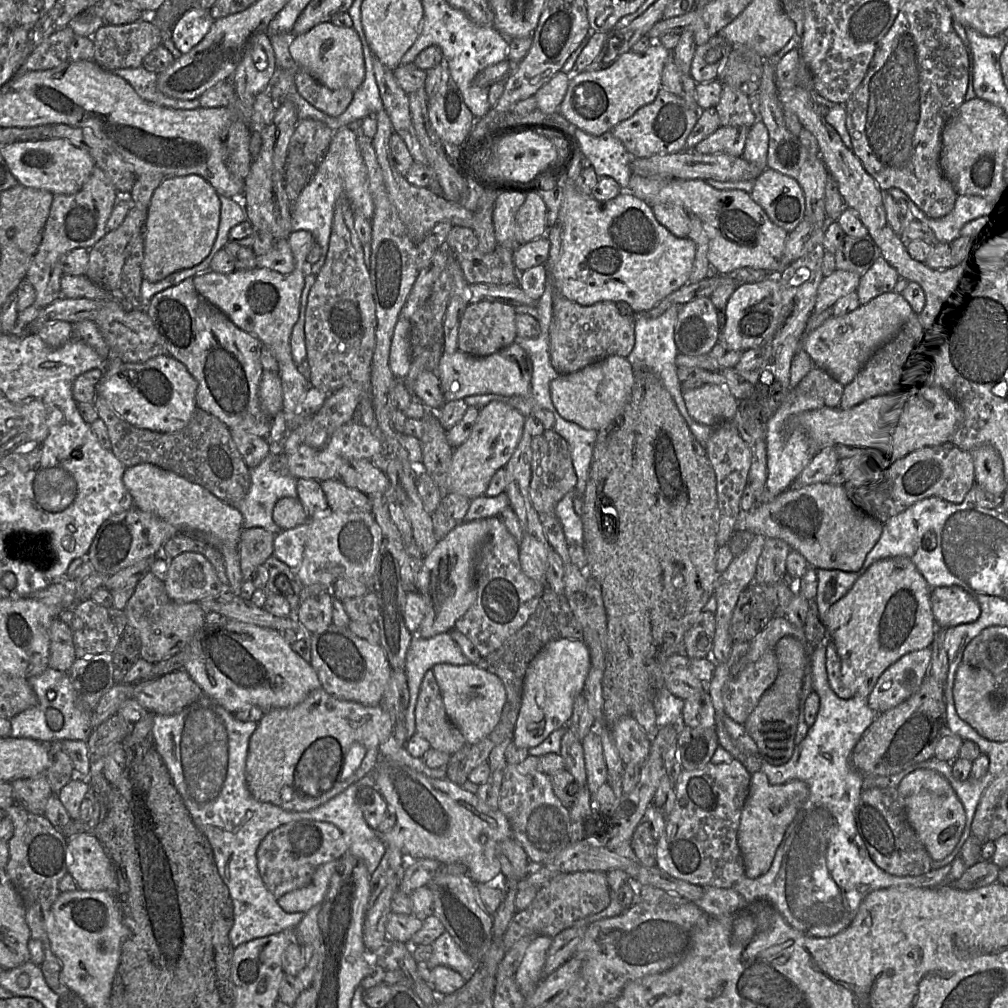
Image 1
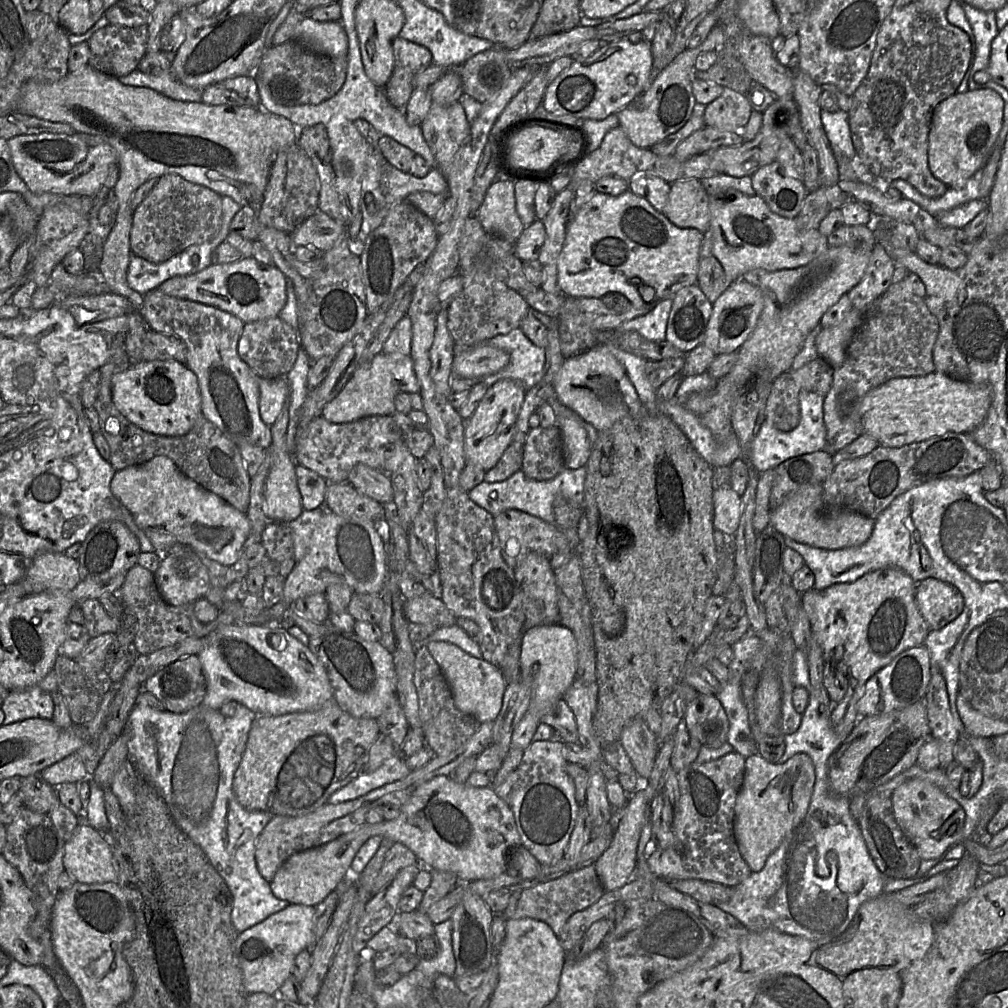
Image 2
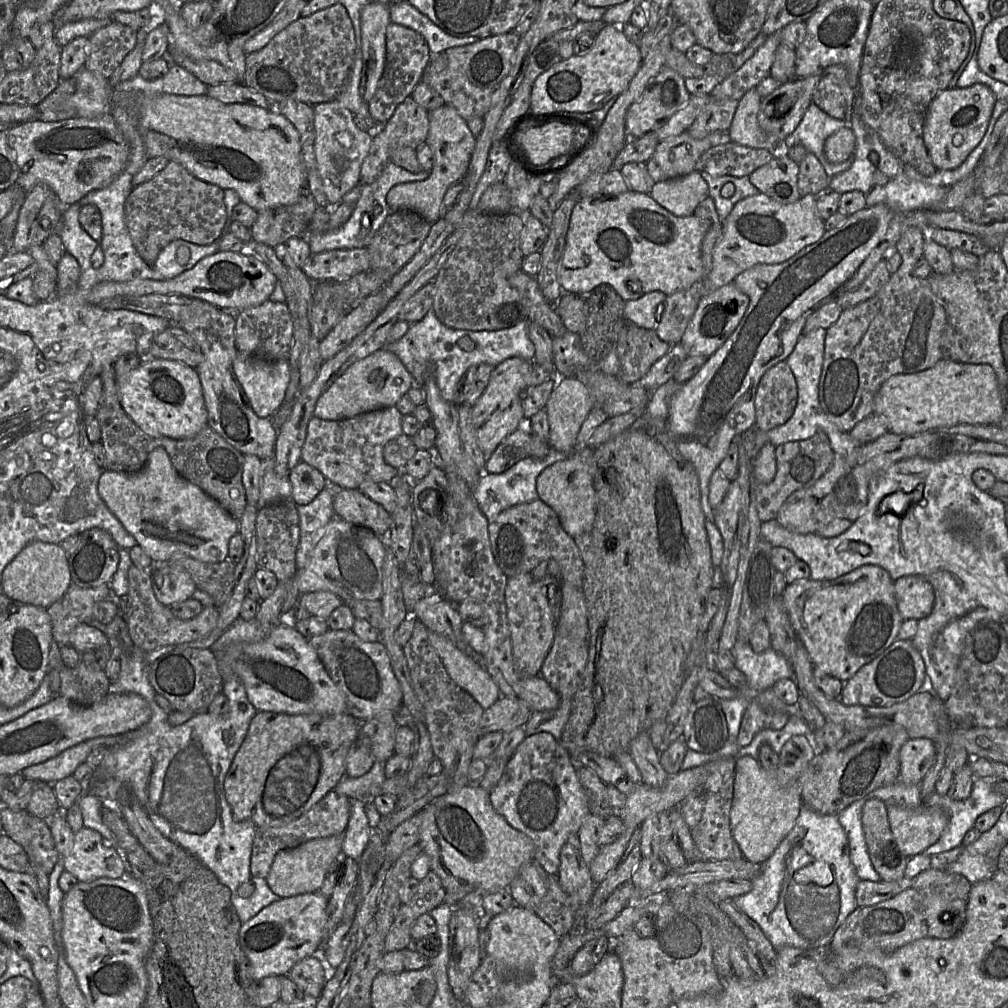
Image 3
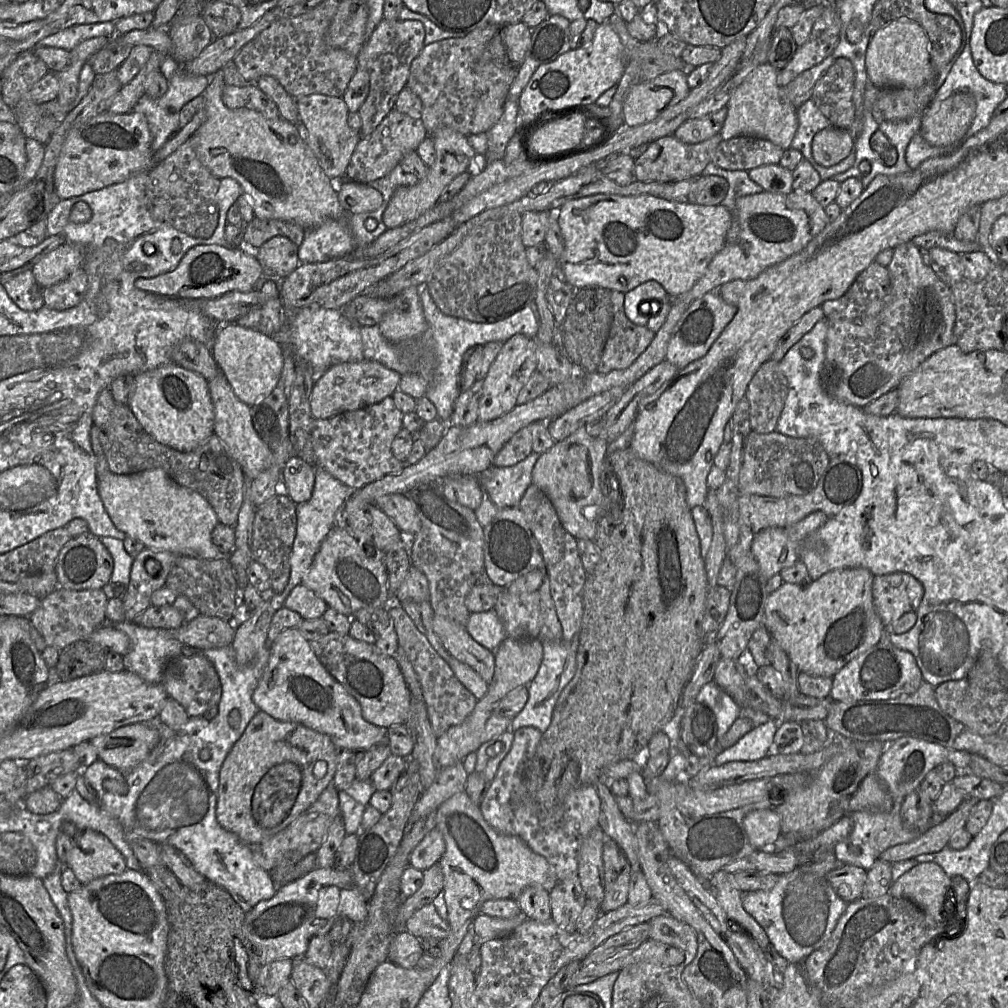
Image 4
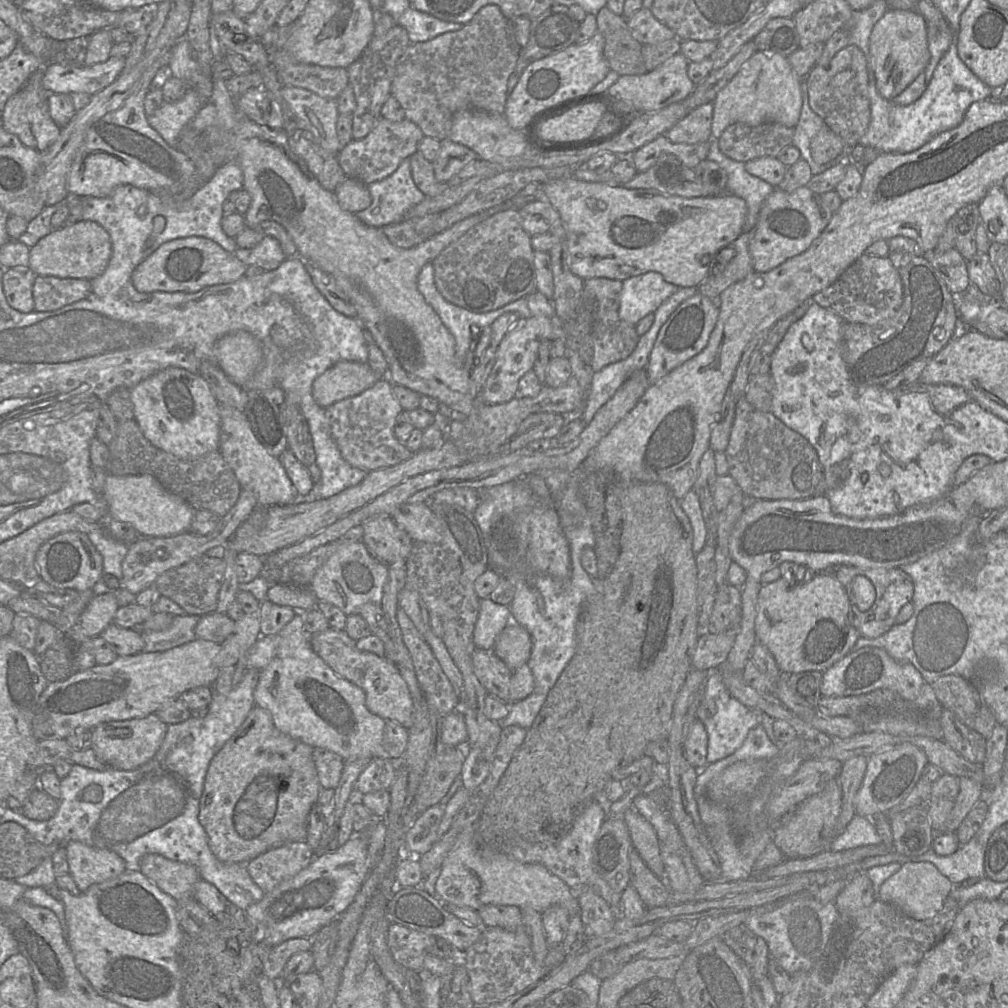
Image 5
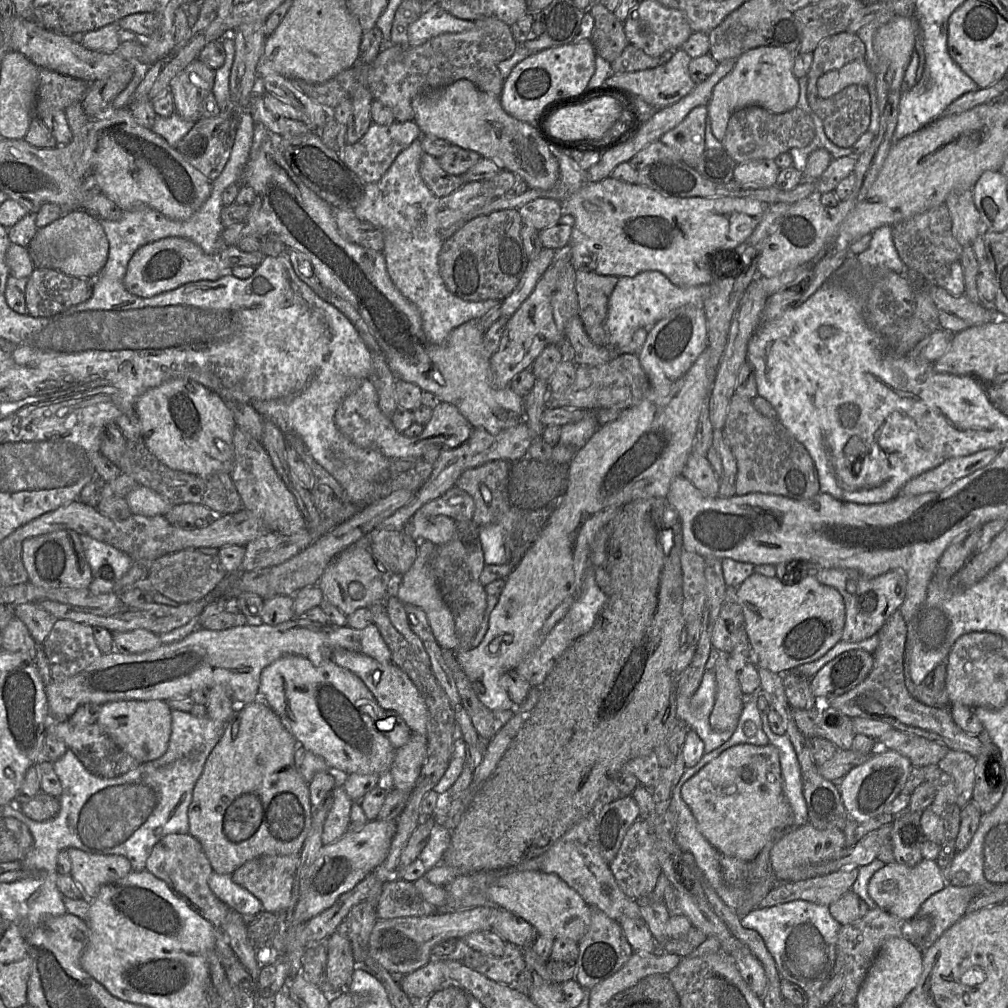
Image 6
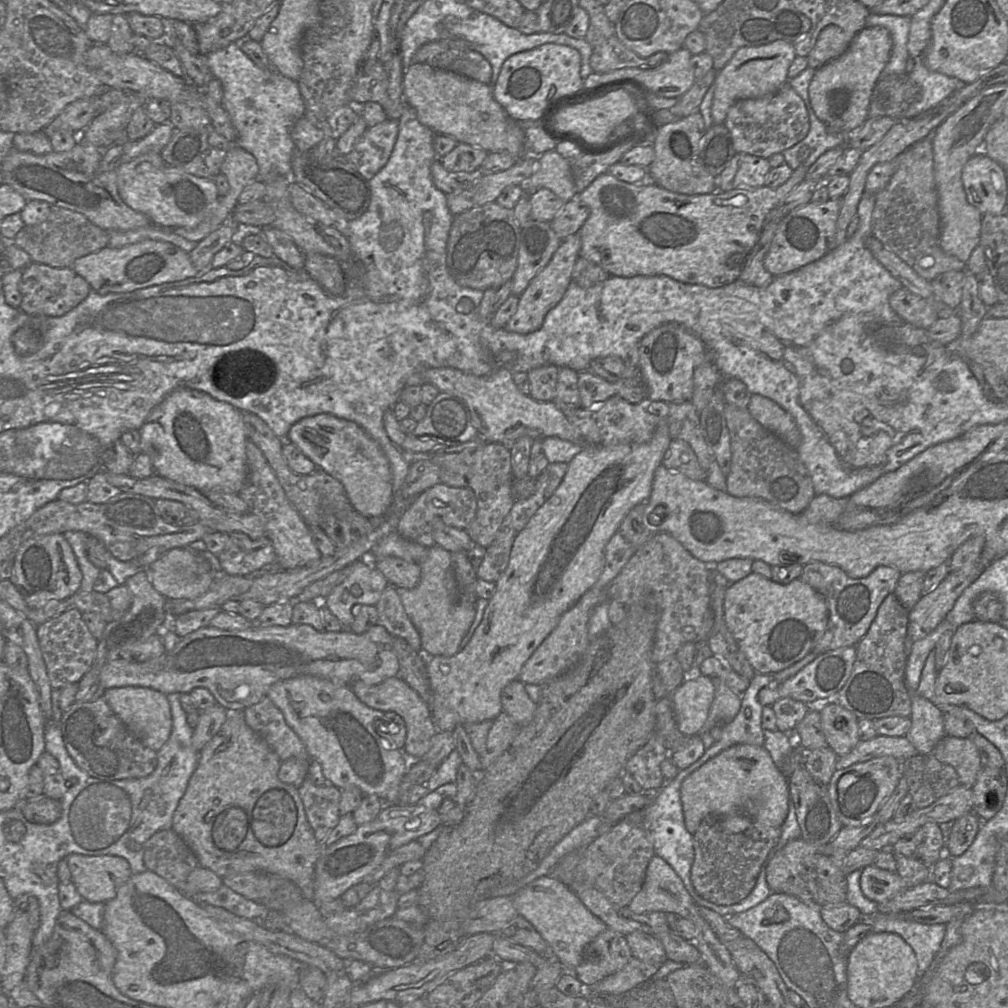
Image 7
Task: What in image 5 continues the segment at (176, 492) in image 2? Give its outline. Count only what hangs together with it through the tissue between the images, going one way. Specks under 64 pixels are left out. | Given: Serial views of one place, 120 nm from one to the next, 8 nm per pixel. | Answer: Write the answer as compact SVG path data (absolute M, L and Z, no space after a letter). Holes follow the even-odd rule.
M108 473L101 496L107 504L108 517L131 524L140 534L140 538L165 538L189 532L195 513L193 507L168 492L155 477L149 474L115 476Z

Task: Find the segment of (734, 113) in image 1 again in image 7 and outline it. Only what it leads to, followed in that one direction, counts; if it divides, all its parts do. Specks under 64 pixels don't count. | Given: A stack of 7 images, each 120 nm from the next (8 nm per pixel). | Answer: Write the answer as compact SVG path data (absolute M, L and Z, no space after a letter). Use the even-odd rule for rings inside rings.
M699 111L661 125L655 132L651 144L655 157L647 168L647 179L660 187L681 194L707 194L717 191L717 179L699 164L702 139L707 130Z

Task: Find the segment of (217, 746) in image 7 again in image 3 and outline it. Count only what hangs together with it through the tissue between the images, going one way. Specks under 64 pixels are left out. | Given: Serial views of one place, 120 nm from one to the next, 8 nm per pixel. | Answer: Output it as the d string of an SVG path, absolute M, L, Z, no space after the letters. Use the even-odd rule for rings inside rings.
M257 712L224 779L224 792L235 821L250 821L257 829L279 827L309 811L346 776L346 757L357 743L361 722L349 713L286 714Z

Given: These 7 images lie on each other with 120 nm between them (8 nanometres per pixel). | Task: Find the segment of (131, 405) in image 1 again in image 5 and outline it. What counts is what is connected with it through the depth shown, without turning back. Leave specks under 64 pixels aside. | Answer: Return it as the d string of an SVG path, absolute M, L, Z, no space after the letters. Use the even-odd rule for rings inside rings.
M167 368L144 379L130 390L134 419L155 447L184 460L219 449L219 402L199 375L181 368Z

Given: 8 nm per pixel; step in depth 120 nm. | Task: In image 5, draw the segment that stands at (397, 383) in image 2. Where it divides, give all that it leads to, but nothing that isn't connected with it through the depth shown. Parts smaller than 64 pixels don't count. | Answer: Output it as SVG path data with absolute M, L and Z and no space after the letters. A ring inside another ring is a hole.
M340 361L314 380L312 396L319 406L327 409L338 401L359 395L381 379L368 363Z

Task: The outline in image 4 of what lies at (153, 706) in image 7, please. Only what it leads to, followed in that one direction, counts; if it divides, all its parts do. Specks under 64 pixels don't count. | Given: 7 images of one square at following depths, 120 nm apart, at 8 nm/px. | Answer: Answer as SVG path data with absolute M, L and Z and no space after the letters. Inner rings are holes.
M139 722L97 736L90 742L98 760L119 771L129 771L144 761L157 745L162 728Z

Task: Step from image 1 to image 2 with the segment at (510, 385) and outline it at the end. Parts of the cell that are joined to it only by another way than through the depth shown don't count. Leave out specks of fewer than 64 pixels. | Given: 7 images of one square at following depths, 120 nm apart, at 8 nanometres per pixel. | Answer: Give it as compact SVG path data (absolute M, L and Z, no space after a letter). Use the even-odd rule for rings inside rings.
M476 346L453 356L452 374L482 380L503 370L510 362L507 352L491 346Z

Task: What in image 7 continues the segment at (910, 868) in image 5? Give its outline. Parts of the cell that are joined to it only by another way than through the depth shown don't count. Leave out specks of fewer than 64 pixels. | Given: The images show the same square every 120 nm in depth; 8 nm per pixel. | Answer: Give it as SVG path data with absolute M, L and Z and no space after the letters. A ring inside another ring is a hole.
M873 865L865 866L860 877L863 894L880 904L894 898L898 893L921 884L916 879L903 878L896 871L891 872Z

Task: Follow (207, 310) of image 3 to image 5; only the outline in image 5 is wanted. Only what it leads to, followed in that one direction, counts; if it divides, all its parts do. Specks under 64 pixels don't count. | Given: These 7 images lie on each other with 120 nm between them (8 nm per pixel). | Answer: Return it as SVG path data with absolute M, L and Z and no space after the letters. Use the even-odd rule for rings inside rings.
M219 404L219 450L233 470L241 488L250 490L257 499L258 507L284 506L299 500L279 458L270 455L254 435L244 414L233 407Z

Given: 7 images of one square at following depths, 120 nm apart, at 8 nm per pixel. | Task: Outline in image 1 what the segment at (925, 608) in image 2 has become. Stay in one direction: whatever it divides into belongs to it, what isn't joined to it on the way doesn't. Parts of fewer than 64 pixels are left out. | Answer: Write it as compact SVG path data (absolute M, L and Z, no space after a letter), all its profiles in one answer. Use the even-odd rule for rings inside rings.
M958 586L932 588L930 602L936 627L940 629L973 623L981 612L976 599Z

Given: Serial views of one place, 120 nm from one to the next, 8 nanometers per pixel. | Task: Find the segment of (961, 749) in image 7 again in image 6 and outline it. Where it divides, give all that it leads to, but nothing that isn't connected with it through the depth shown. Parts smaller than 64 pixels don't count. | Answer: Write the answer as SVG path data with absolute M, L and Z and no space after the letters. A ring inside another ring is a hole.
M949 750L938 763L939 768L954 781L957 804L962 809L972 801L975 783L976 758L967 752Z

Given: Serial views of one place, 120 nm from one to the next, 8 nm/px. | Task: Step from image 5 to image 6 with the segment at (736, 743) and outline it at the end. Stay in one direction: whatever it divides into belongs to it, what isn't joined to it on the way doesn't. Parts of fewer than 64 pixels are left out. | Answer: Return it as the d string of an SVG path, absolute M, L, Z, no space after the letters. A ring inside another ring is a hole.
M713 670L705 671L698 689L691 697L676 694L676 713L679 721L697 733L704 743L705 754L723 745L734 729L714 731L709 723L716 695L716 678Z

